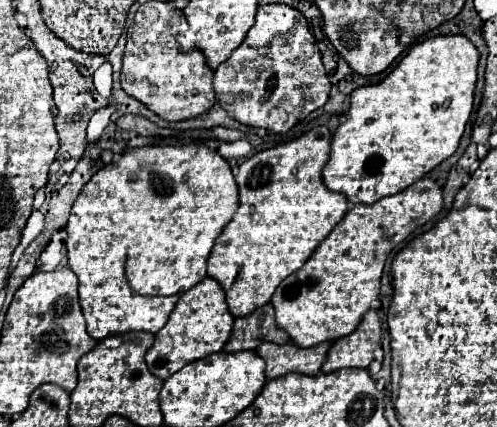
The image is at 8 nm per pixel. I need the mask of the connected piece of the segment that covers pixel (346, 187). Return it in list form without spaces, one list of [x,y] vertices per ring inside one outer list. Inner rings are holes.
[[[439,35],[417,43],[381,83],[355,89],[351,93],[347,119],[333,135],[331,157],[323,169],[325,185],[331,191],[343,193],[351,203],[375,203],[407,189],[451,157],[459,147],[473,109],[477,63],[479,51],[465,35]]]

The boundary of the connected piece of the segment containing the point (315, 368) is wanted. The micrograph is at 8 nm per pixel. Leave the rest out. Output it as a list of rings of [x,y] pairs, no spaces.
[[[291,341],[287,345],[263,343],[257,349],[257,353],[267,363],[267,369],[265,369],[267,379],[275,379],[291,371],[303,373],[303,375],[317,375],[321,371],[323,359],[327,359],[331,345],[333,345],[331,341],[319,343],[315,347],[299,347]]]

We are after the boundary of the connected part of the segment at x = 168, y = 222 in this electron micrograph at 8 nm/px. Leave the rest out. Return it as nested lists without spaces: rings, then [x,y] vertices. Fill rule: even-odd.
[[[189,143],[189,145],[181,145],[181,147],[137,147],[129,153],[125,153],[117,163],[109,163],[107,167],[103,167],[99,173],[95,173],[91,177],[91,181],[83,187],[81,195],[77,197],[71,215],[69,215],[69,223],[67,223],[67,257],[69,257],[69,267],[73,269],[73,273],[79,277],[79,301],[81,301],[81,309],[87,321],[87,331],[93,339],[101,341],[107,335],[119,335],[119,333],[127,333],[127,331],[149,331],[149,333],[157,333],[169,319],[169,313],[173,311],[177,299],[181,293],[185,293],[187,289],[191,289],[193,285],[197,285],[207,273],[207,257],[211,253],[211,247],[215,245],[215,239],[221,235],[223,227],[233,219],[235,211],[239,205],[239,191],[237,191],[237,183],[235,177],[231,173],[229,163],[213,149],[209,149],[207,145],[197,145],[197,143]]]

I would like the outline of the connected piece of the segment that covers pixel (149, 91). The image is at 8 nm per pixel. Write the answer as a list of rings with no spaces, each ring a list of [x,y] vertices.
[[[147,1],[143,3],[137,13],[133,25],[127,29],[127,47],[123,55],[123,69],[121,69],[121,87],[127,95],[135,97],[143,105],[147,105],[153,113],[157,113],[165,121],[185,121],[191,117],[199,117],[207,113],[215,105],[213,93],[213,69],[207,65],[205,55],[193,43],[183,43],[179,35],[179,19],[183,13],[169,3],[163,1]]]

